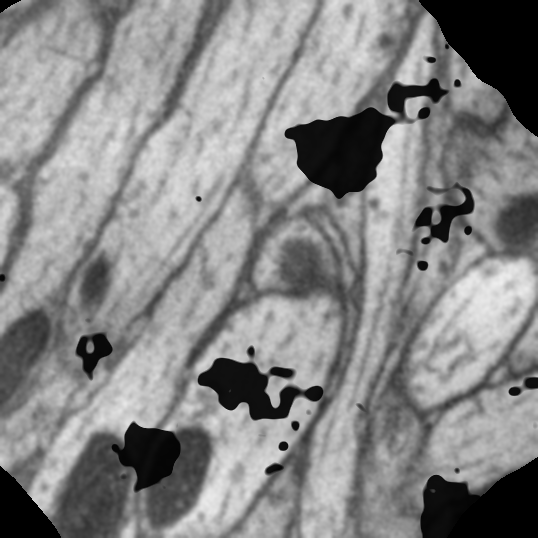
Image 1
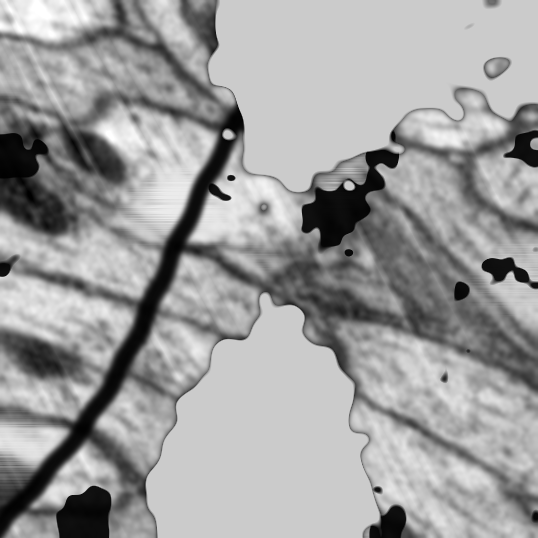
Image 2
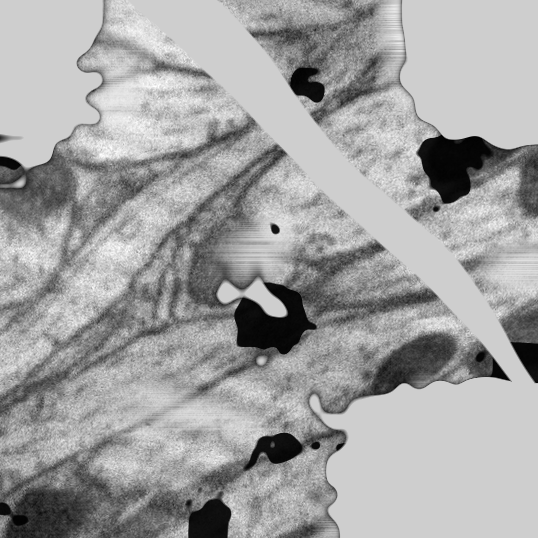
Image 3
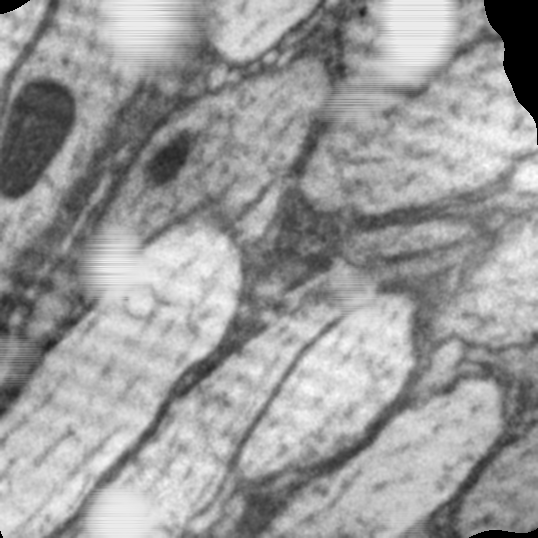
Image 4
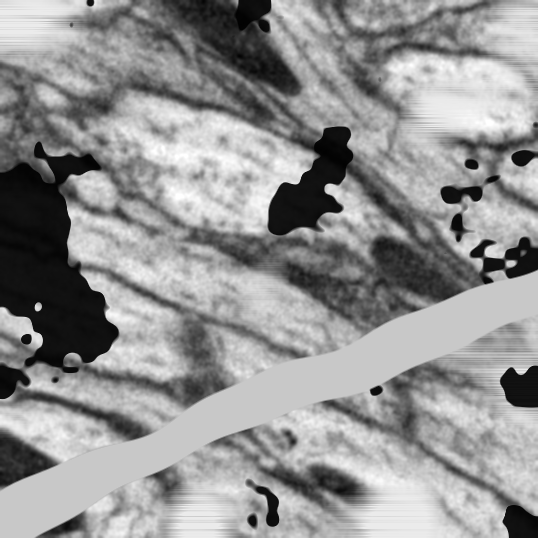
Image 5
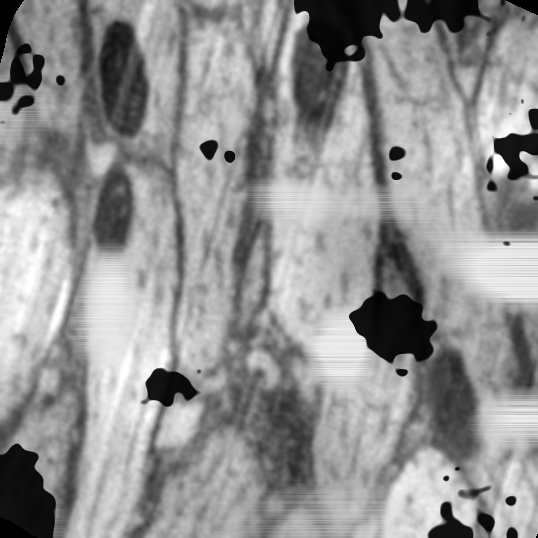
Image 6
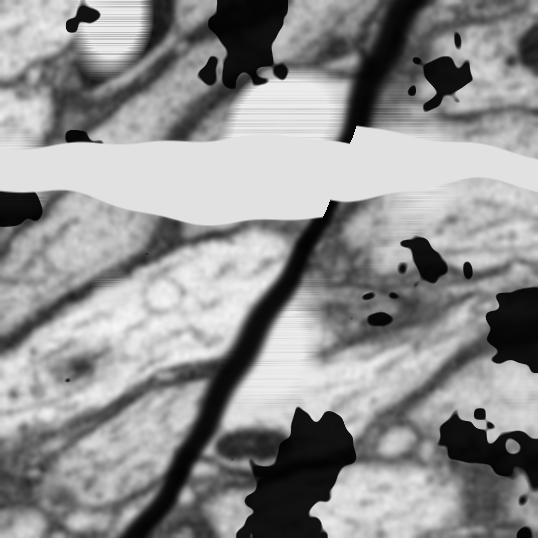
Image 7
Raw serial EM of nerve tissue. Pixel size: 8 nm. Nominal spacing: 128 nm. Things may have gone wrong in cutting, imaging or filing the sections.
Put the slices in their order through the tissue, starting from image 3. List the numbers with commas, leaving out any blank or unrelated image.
3, 1, 2, 5, 6, 7, 4

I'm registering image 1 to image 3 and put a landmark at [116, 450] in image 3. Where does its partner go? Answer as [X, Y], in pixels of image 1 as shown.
[283, 50]

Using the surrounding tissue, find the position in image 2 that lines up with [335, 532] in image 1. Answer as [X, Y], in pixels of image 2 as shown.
[186, 26]

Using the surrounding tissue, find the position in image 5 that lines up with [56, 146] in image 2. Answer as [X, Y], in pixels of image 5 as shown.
[33, 112]

